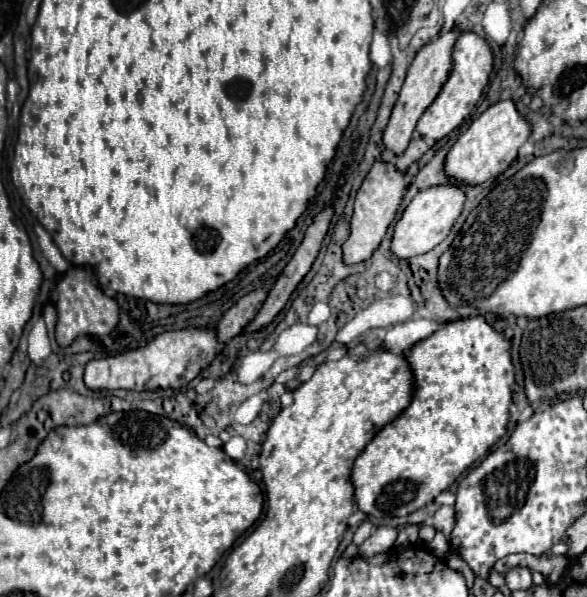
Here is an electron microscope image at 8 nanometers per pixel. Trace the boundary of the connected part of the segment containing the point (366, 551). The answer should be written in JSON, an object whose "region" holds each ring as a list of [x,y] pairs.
{"region":[[[378,526],[374,530],[374,534],[358,548],[360,554],[364,558],[374,558],[376,554],[380,552],[388,552],[392,546],[394,546],[394,540],[398,536],[398,530],[396,528],[390,528],[390,526]]]}

